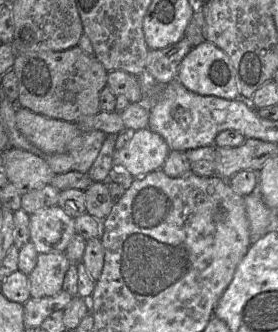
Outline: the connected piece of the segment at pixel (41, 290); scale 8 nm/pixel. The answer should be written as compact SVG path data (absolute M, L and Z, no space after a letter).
M65 253L39 254L35 268L29 274L29 291L33 299L51 297L63 290L64 278L71 262Z

